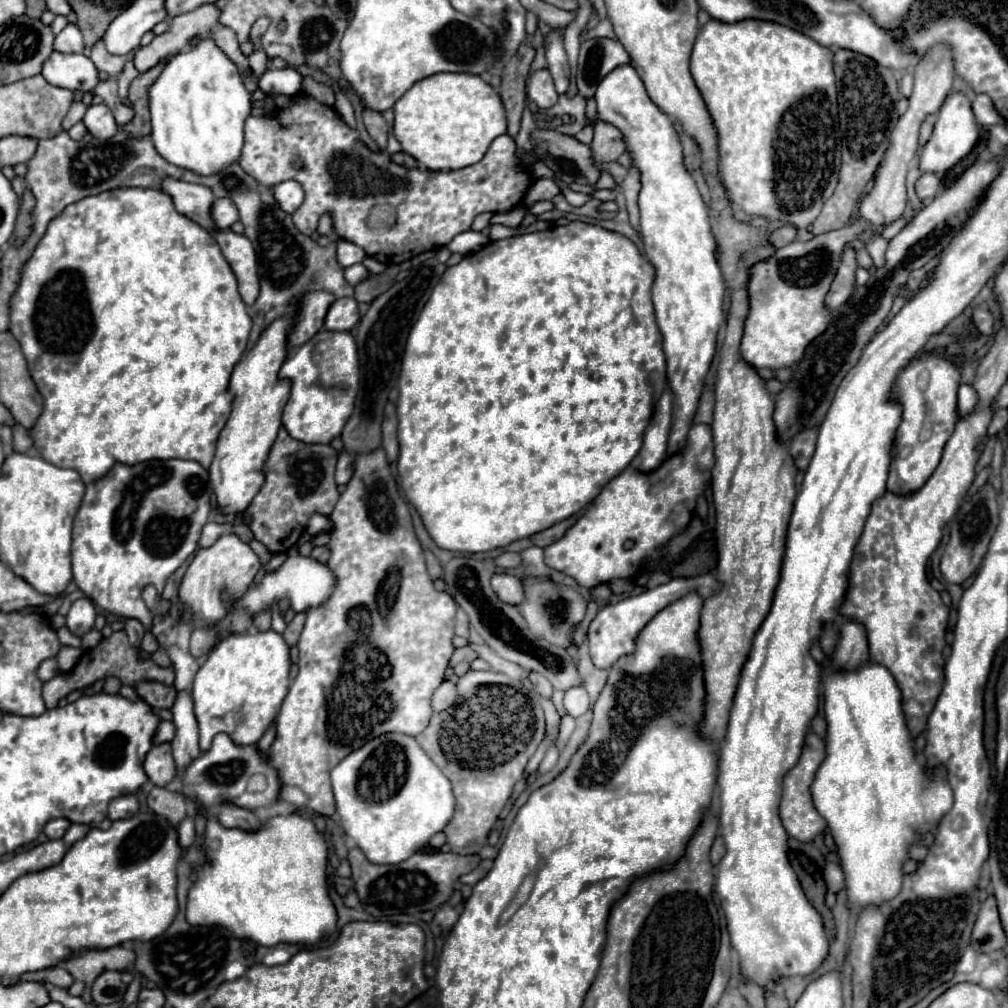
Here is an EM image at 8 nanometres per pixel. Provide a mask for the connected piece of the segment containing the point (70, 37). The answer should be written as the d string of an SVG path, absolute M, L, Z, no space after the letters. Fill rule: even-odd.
M67 23L65 29L55 37L55 49L61 53L81 53L85 49L83 35L77 25Z

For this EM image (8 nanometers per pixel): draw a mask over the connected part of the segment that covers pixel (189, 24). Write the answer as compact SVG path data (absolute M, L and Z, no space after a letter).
M215 3L199 5L189 13L181 13L171 17L169 29L155 39L147 47L139 47L135 53L135 67L143 73L155 67L159 61L183 51L187 43L197 35L207 35L219 23L221 9Z

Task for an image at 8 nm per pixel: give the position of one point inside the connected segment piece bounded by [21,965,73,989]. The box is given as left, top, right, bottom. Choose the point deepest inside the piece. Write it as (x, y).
(58, 975)

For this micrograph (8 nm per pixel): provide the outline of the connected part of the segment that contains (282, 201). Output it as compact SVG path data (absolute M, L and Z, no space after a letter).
M283 181L275 187L275 197L285 213L295 213L303 201L303 189L301 185L297 185L297 181Z

